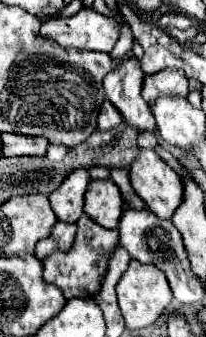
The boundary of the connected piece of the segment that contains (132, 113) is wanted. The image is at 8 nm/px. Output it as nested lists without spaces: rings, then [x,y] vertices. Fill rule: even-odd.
[[[133,57],[125,65],[119,65],[115,71],[111,71],[103,81],[107,99],[117,107],[123,121],[139,133],[155,129],[151,107],[141,97],[143,77],[145,75],[141,73],[139,61]]]

